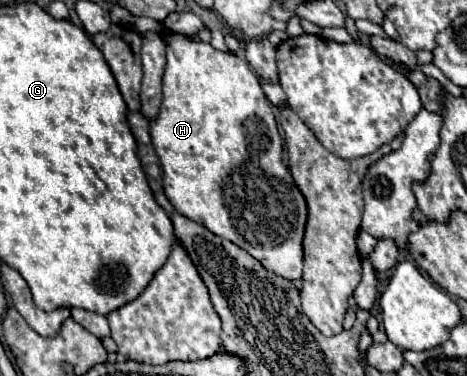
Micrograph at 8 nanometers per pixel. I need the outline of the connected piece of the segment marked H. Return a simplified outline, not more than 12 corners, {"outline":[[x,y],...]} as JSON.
{"outline":[[169,33],[176,212],[302,278],[306,202],[246,60]]}

